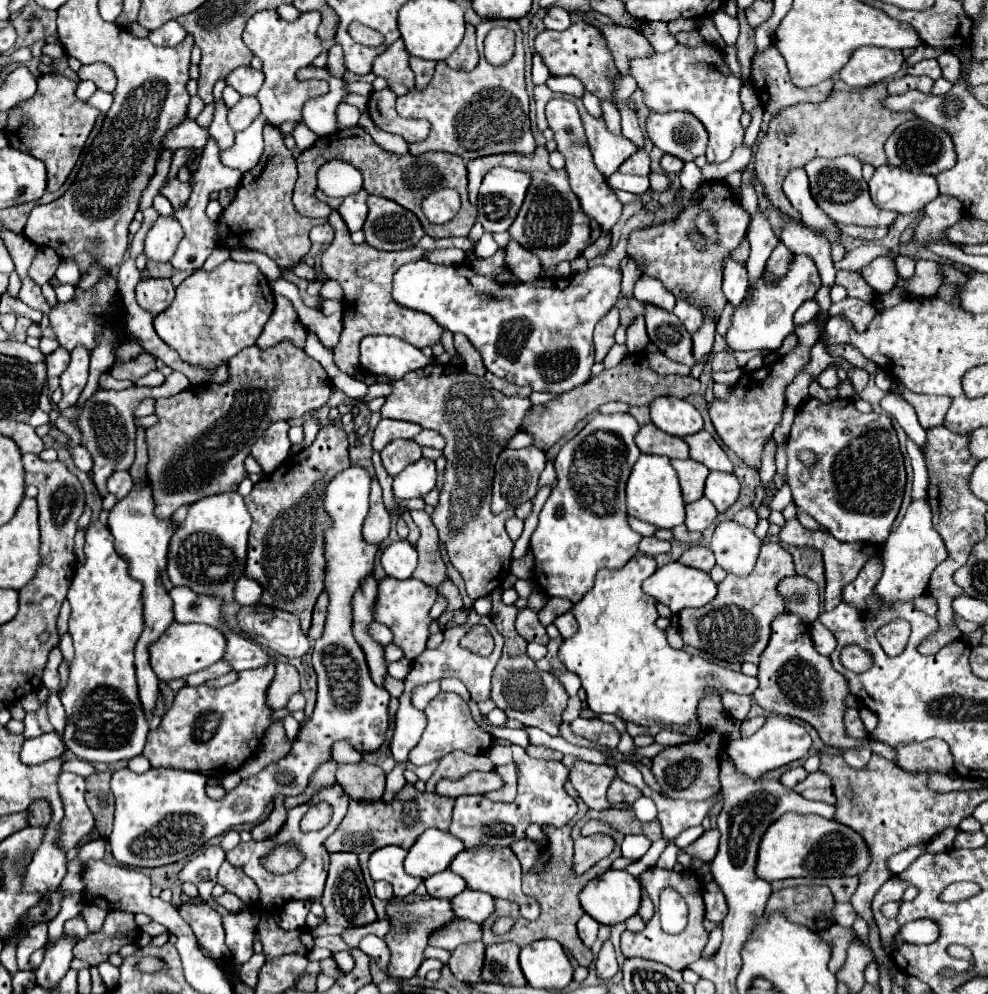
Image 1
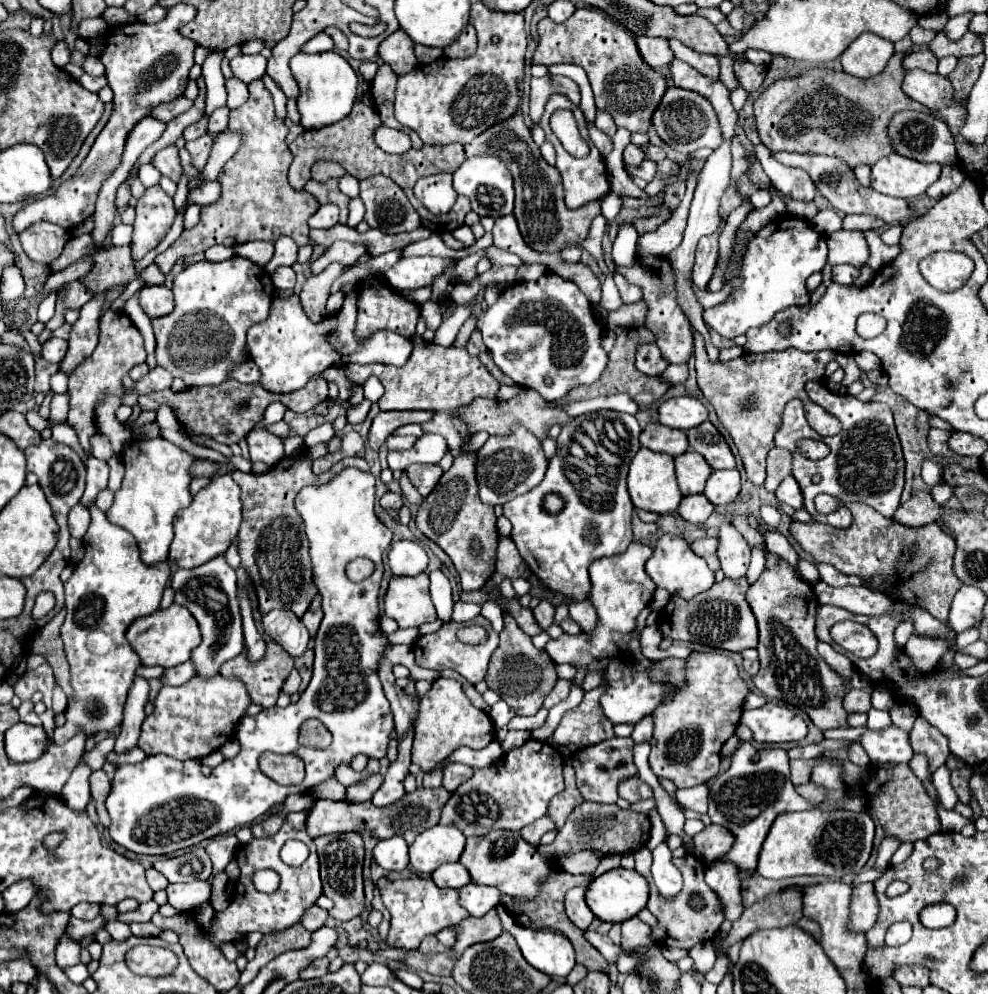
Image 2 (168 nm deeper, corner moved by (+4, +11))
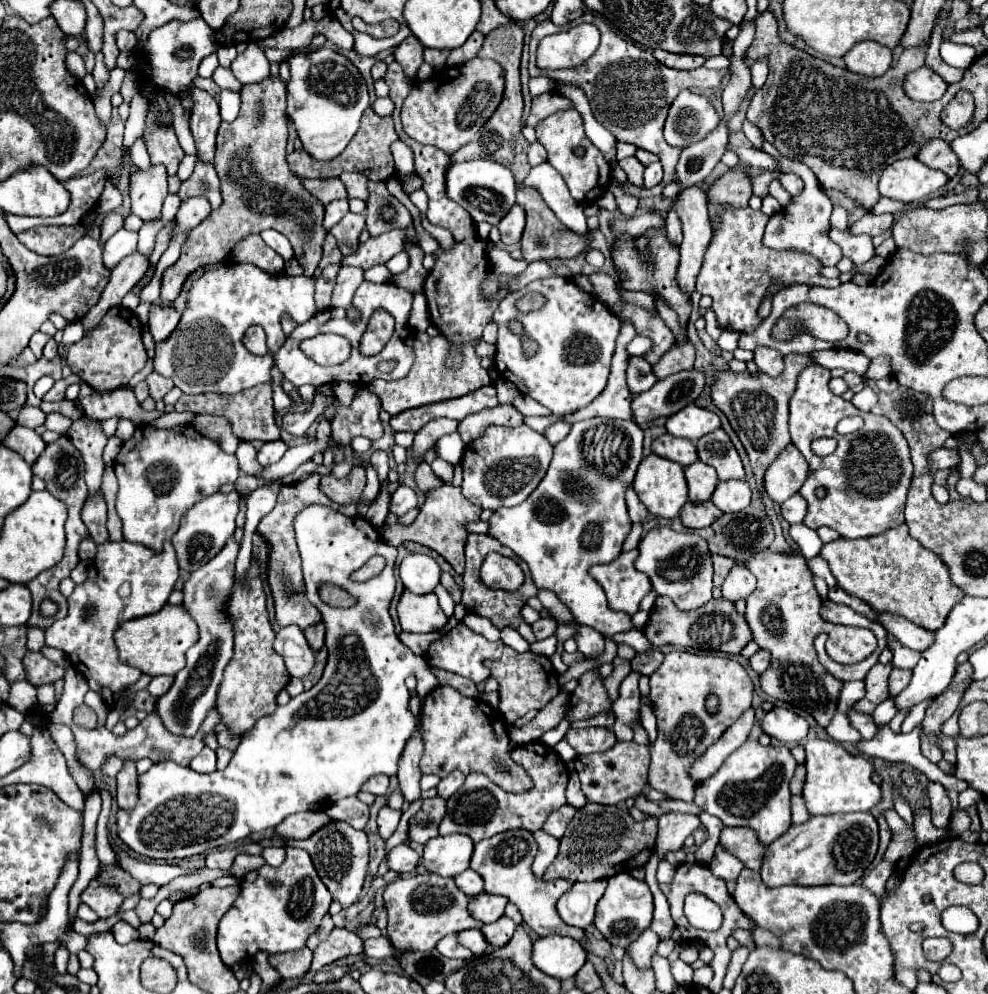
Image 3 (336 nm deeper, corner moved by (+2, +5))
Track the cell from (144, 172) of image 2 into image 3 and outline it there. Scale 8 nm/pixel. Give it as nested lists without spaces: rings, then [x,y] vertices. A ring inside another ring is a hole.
[[[138,137],[134,141],[134,145],[130,147],[130,157],[132,157],[132,163],[138,169],[146,169],[150,165],[150,157],[148,157],[148,151],[146,151],[146,145],[144,145],[142,137]]]

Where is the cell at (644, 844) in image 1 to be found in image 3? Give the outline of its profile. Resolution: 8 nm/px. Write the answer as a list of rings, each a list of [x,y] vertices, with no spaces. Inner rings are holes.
[[[606,879],[592,883],[574,883],[566,895],[558,899],[560,917],[574,927],[586,929],[594,921],[596,903],[602,899],[606,889]]]

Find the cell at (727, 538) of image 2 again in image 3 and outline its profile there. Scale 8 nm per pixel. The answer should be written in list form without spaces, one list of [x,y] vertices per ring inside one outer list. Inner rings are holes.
[[[738,563],[726,577],[722,585],[722,595],[724,599],[730,599],[732,603],[736,603],[740,599],[750,597],[754,587],[756,587],[756,577],[742,563]]]

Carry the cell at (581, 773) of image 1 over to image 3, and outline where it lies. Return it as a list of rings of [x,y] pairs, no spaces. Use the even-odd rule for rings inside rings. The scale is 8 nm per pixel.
[[[620,741],[606,753],[592,753],[586,757],[576,757],[576,771],[582,781],[582,791],[588,801],[600,805],[616,805],[630,797],[636,797],[648,783],[650,767],[650,747],[638,745],[634,741]]]

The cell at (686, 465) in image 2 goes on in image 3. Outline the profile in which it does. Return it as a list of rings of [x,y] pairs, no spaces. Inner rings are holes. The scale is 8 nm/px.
[[[696,461],[690,467],[686,467],[684,473],[690,489],[690,501],[694,503],[708,501],[718,485],[718,475],[714,473],[714,469],[710,469],[708,465],[702,465],[702,461]]]

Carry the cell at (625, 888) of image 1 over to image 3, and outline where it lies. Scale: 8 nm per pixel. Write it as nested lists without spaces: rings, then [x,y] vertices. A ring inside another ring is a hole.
[[[618,873],[608,879],[606,893],[604,893],[602,901],[598,901],[594,925],[598,927],[598,931],[604,935],[604,939],[610,945],[626,949],[626,945],[630,945],[630,941],[636,941],[636,937],[644,929],[650,927],[652,911],[654,911],[652,893],[650,893],[648,885],[644,881],[634,879],[630,873]]]

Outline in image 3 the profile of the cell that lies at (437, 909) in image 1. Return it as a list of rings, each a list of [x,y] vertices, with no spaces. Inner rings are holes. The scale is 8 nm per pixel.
[[[434,873],[396,879],[386,885],[384,907],[388,913],[388,937],[398,949],[406,951],[430,951],[436,943],[456,931],[480,929],[484,923],[476,921],[468,913],[468,895],[464,895],[452,877],[438,877]]]

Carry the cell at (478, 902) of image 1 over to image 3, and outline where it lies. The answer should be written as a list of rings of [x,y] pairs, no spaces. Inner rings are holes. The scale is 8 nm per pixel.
[[[480,893],[476,897],[470,897],[468,911],[472,913],[474,919],[480,919],[482,923],[494,923],[504,915],[508,899],[500,895],[490,895],[490,893]]]

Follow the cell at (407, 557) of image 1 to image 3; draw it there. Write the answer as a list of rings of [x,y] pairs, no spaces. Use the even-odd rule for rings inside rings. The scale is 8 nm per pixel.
[[[406,555],[400,563],[404,587],[416,595],[432,593],[440,585],[440,565],[430,555]]]

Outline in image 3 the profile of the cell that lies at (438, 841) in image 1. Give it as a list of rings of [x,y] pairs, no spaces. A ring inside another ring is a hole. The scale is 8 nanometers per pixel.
[[[454,833],[446,837],[434,837],[424,845],[422,863],[428,871],[442,877],[456,877],[470,867],[474,843],[470,837]]]

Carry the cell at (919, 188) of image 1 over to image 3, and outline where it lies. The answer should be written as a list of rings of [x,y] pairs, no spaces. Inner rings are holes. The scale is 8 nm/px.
[[[916,157],[890,163],[880,177],[880,195],[894,201],[922,201],[948,183],[946,173],[926,167]]]

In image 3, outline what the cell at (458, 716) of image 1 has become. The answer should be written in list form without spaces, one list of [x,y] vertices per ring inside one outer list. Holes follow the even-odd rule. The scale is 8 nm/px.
[[[436,687],[422,699],[422,739],[424,753],[420,761],[422,773],[434,773],[446,777],[454,769],[460,769],[464,775],[476,771],[484,773],[496,785],[511,793],[524,793],[532,789],[530,775],[510,757],[510,739],[502,713],[492,709],[482,699],[470,699],[458,693],[454,687]],[[493,761],[506,767],[506,773],[496,771]]]

